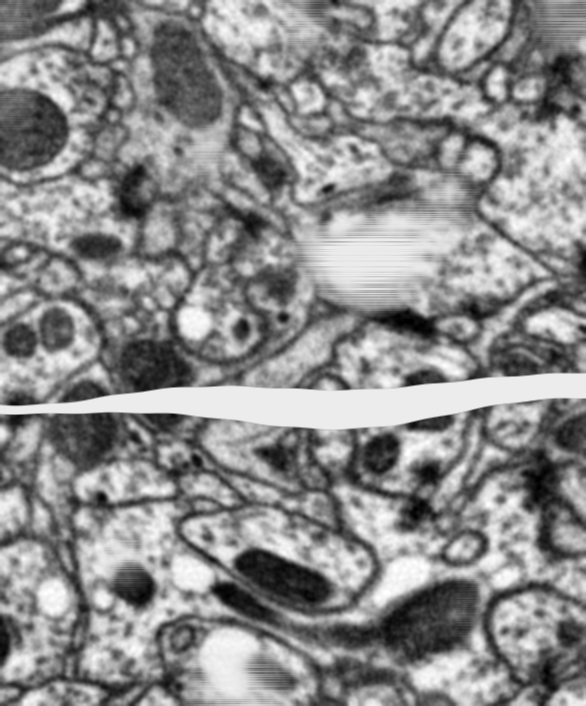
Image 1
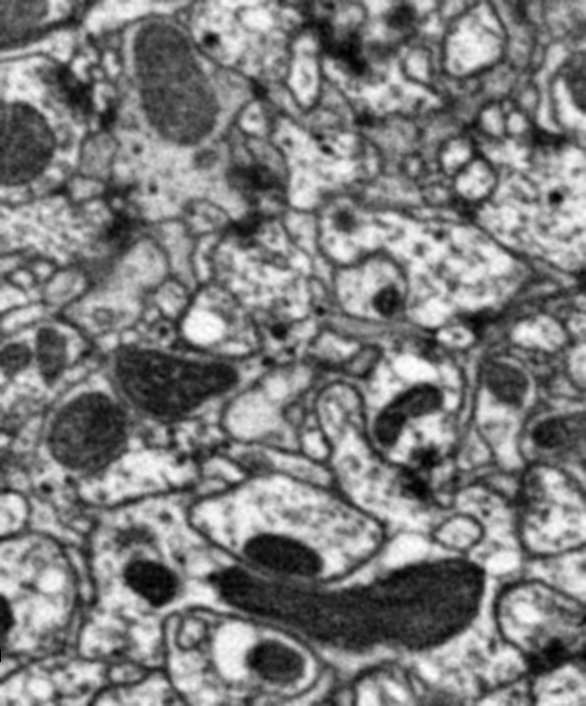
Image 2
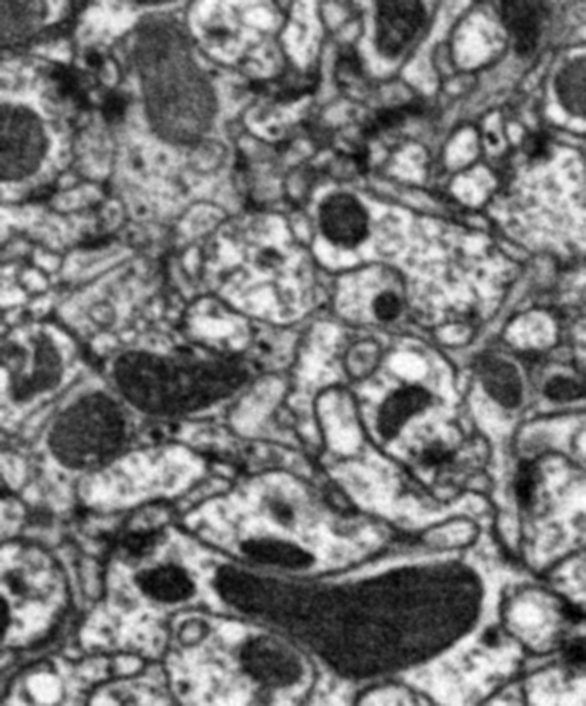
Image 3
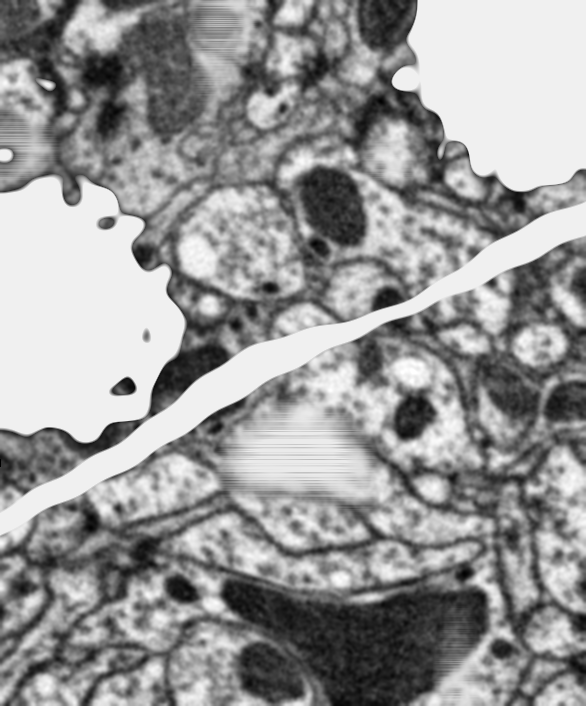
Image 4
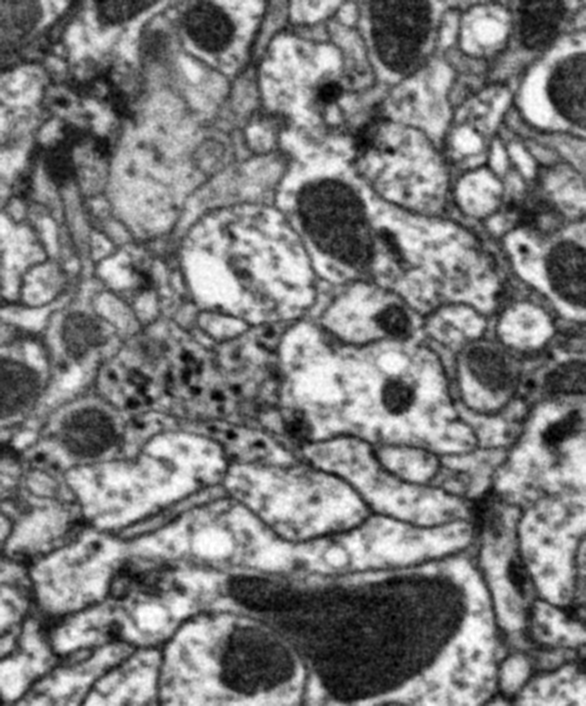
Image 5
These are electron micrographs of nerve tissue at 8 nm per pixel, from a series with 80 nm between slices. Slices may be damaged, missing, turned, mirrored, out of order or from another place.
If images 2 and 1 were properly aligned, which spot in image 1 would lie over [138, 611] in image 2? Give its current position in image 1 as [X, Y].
[133, 622]

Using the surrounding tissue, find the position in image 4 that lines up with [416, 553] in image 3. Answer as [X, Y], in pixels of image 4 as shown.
[425, 574]

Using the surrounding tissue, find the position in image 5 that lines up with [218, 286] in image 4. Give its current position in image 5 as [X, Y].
[236, 310]

